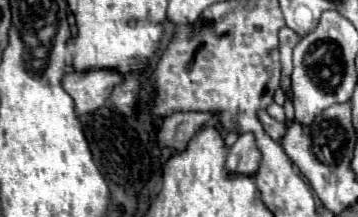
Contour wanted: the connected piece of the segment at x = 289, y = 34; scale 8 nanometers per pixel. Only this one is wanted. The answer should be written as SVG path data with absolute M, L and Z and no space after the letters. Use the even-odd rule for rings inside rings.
M281 28L279 32L279 42L281 42L281 66L283 66L283 90L287 90L291 86L291 52L295 48L295 44L299 42L299 36L291 30L291 28Z

